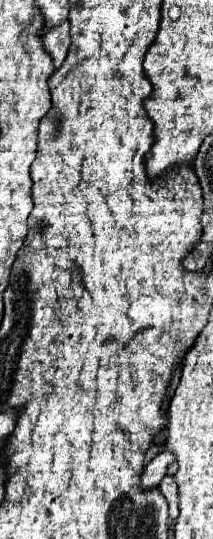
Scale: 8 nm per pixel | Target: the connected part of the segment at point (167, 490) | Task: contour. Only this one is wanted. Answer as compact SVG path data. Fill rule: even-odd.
M165 476L161 480L159 488L161 488L163 496L169 502L169 518L175 522L177 520L177 514L179 514L179 506L177 506L177 484L175 484L175 480L171 476Z

